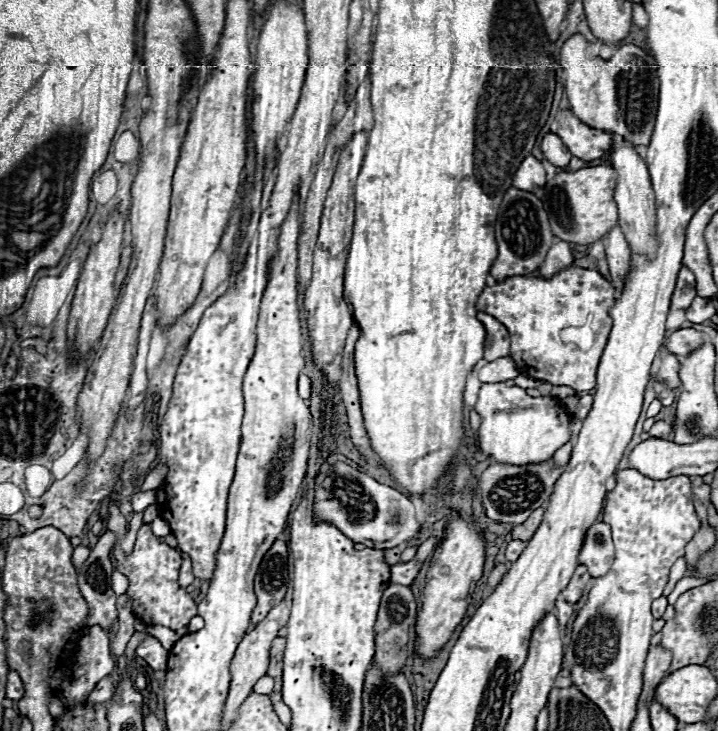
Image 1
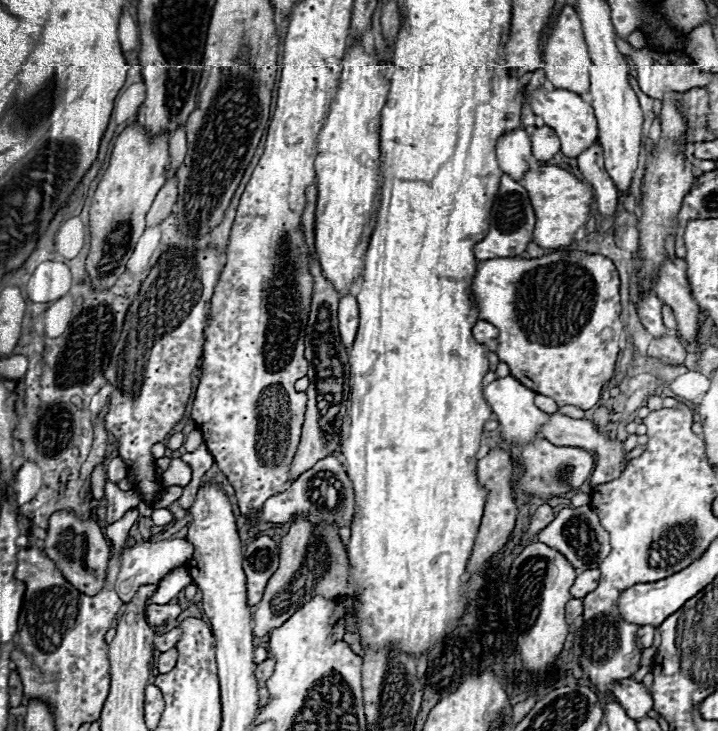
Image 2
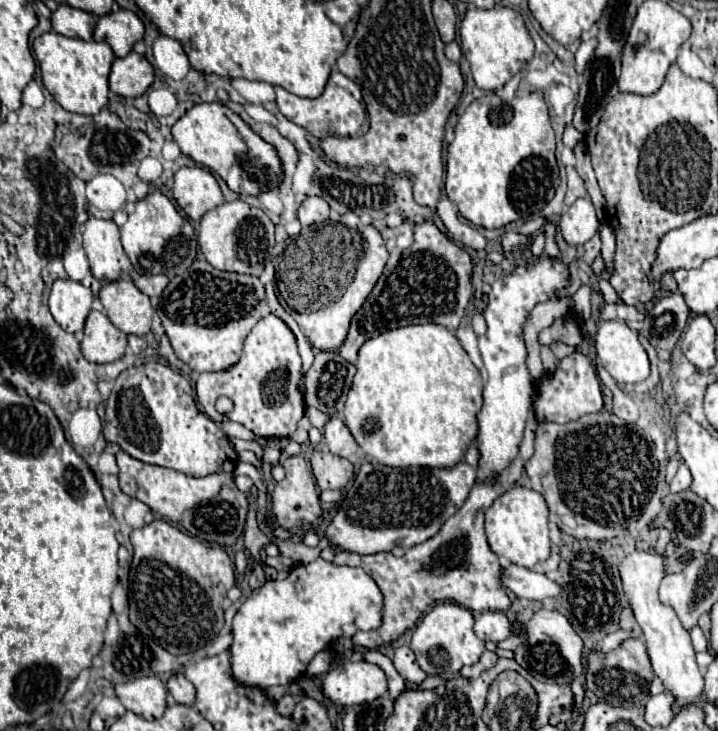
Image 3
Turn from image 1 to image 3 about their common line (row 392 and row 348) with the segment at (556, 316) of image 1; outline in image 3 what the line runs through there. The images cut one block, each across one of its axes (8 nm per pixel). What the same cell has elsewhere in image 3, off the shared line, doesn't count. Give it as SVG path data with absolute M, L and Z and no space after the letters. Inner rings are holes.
M576 348L574 354L560 360L558 370L554 370L540 386L538 394L534 398L538 420L558 420L560 424L566 424L570 420L578 420L582 414L592 414L602 410L602 390L600 380L596 376L596 368L592 364L592 358L586 356L582 348Z

